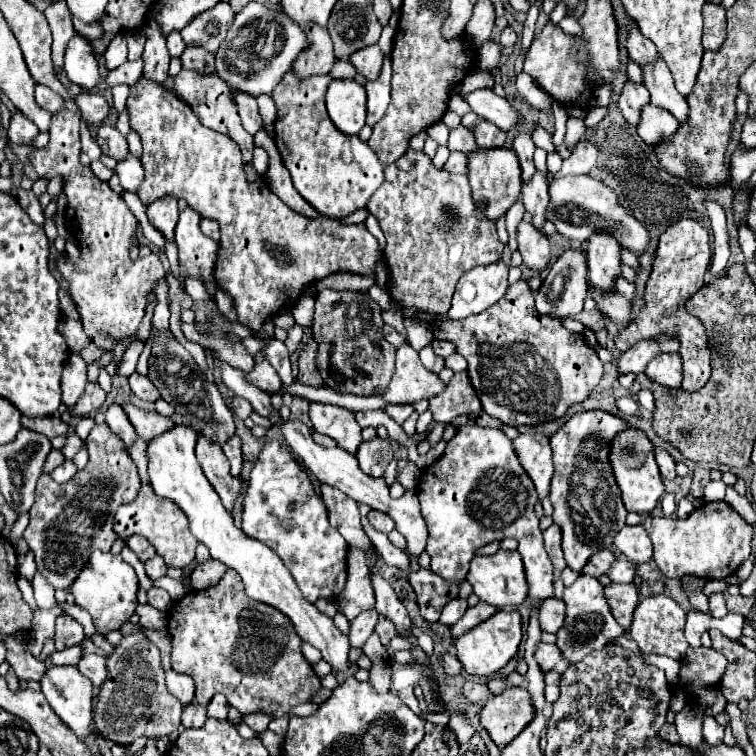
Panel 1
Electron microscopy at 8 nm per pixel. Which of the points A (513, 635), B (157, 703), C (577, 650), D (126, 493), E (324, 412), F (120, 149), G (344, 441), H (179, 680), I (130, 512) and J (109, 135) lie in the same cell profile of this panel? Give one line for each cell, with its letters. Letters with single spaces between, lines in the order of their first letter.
A
B
C
D
E G
F J
H
I

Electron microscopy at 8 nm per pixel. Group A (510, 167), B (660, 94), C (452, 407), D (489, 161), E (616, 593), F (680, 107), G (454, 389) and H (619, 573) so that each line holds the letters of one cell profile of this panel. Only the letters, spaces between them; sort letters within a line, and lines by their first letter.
A D
B F
C G
E
H

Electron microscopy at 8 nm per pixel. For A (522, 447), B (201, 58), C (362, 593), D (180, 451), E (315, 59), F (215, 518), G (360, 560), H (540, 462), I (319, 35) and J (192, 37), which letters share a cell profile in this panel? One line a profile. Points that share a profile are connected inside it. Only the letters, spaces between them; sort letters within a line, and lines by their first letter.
A H
B
C G
D F
E I
J

